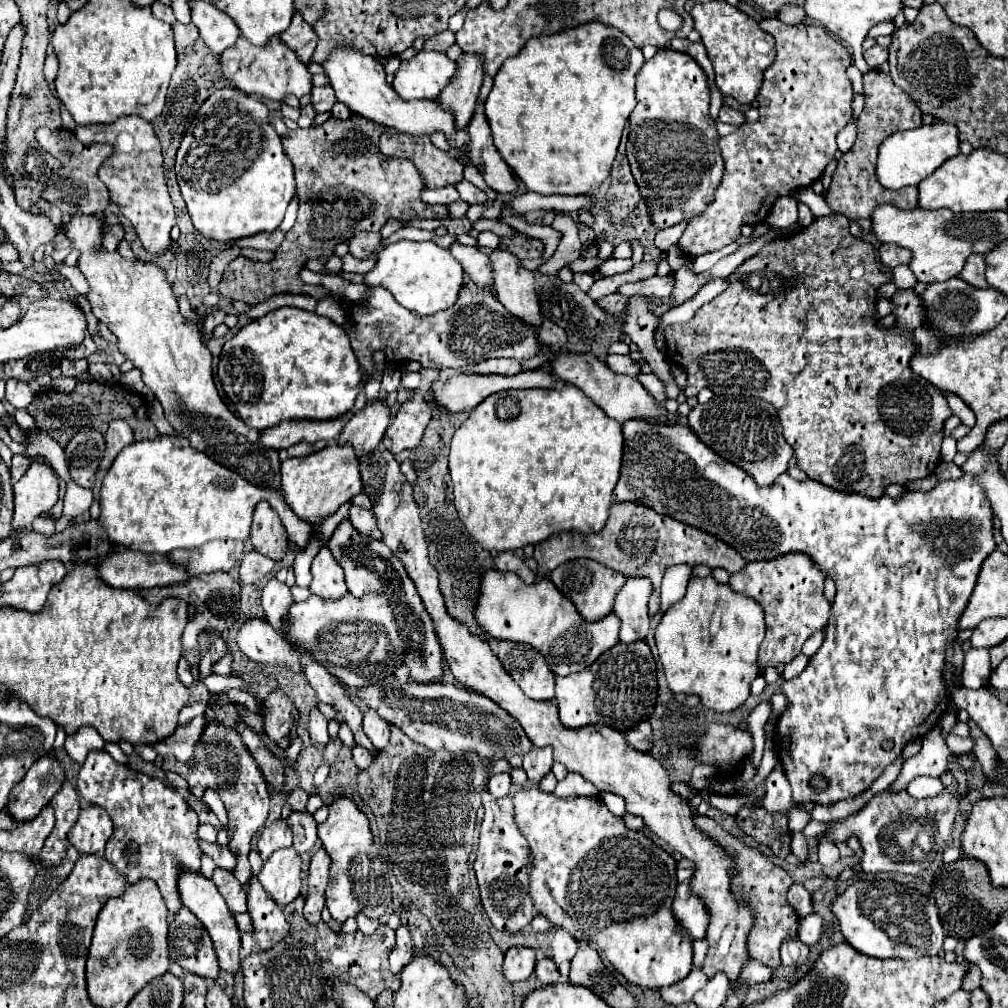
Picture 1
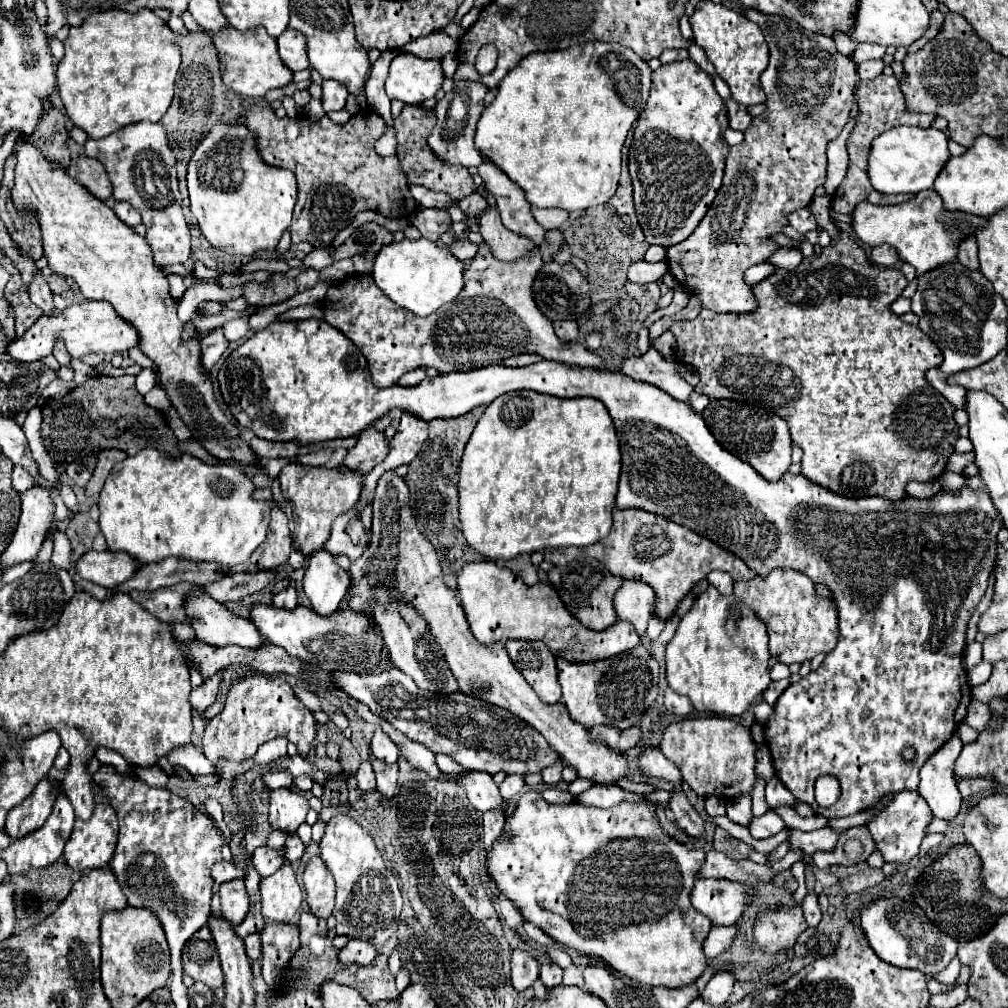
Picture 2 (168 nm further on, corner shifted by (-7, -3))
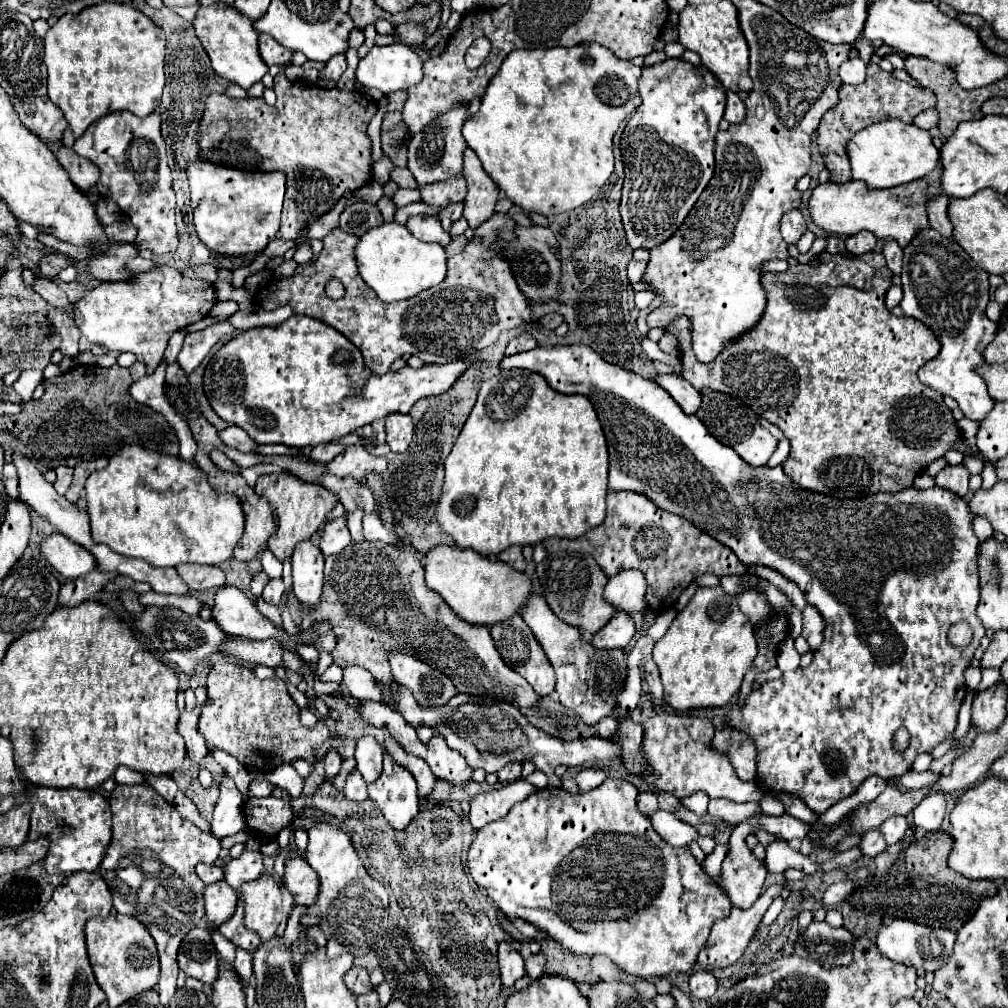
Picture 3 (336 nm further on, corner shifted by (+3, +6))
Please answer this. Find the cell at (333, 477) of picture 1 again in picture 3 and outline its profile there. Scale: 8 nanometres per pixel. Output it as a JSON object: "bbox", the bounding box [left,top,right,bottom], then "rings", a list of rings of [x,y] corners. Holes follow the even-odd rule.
{"bbox":[256,472,338,558],"rings":[[[280,472],[280,474],[264,474],[258,478],[256,482],[256,494],[264,496],[270,506],[274,508],[276,520],[278,520],[278,528],[272,534],[272,538],[268,540],[268,548],[270,552],[278,558],[290,558],[294,552],[294,546],[302,540],[310,540],[314,536],[314,532],[322,526],[326,514],[338,504],[338,494],[316,486],[312,482],[304,482],[288,472]]]}

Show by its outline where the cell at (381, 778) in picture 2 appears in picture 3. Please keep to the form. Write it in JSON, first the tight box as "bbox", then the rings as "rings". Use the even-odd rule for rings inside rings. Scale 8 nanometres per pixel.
{"bbox":[368,754,420,830],"rings":[[[384,754],[384,770],[380,778],[368,784],[368,796],[396,830],[404,830],[410,824],[420,804],[414,776],[406,768],[400,768],[388,754]]]}

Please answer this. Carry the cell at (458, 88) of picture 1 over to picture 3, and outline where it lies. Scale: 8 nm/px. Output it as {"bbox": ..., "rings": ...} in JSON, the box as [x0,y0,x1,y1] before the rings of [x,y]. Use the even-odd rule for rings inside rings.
{"bbox":[408,108,468,186],"rings":[[[452,108],[452,112],[444,112],[444,116],[432,120],[432,124],[424,128],[424,132],[412,136],[408,144],[408,170],[414,174],[418,186],[448,180],[450,176],[462,172],[462,154],[464,148],[468,146],[462,140],[460,130],[466,118],[468,118],[468,108]]]}

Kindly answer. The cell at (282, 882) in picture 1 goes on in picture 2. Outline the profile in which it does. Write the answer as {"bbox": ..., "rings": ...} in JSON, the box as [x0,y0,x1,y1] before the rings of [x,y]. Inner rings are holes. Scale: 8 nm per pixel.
{"bbox":[260,865,304,923],"rings":[[[282,865],[274,875],[260,881],[262,917],[268,923],[290,923],[302,901],[304,895],[290,865]]]}

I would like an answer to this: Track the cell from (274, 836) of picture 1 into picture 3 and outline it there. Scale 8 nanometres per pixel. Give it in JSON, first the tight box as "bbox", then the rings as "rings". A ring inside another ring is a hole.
{"bbox":[224,850,264,890],"rings":[[[244,850],[238,858],[232,858],[224,866],[224,880],[234,890],[238,890],[244,882],[258,878],[262,874],[262,868],[264,868],[264,856],[262,856],[262,852]]]}

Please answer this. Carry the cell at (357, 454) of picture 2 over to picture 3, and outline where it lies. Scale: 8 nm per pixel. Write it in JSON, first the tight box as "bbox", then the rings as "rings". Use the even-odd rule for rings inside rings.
{"bbox":[328,446,386,482],"rings":[[[348,446],[340,456],[336,456],[328,464],[328,472],[336,476],[352,476],[364,482],[366,474],[376,470],[382,472],[386,468],[386,460],[372,456],[364,446]]]}

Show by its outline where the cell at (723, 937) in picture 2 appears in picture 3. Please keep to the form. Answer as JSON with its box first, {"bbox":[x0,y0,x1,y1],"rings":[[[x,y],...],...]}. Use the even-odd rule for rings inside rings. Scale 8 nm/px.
{"bbox":[698,884,782,968],"rings":[[[772,884],[766,892],[760,894],[760,898],[754,902],[754,906],[750,910],[738,910],[738,908],[732,908],[730,916],[724,918],[724,920],[718,920],[714,926],[712,926],[712,932],[704,944],[704,948],[700,950],[698,954],[698,964],[704,966],[704,968],[726,968],[730,964],[734,964],[742,954],[744,954],[744,948],[746,944],[750,942],[752,934],[756,932],[764,912],[768,910],[768,906],[772,904],[772,900],[776,896],[780,896],[782,892],[782,884]]]}

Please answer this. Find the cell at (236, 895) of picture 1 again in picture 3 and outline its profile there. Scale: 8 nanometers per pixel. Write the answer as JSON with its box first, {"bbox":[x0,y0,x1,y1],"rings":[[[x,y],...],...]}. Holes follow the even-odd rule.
{"bbox":[204,880,238,928],"rings":[[[218,880],[216,884],[206,886],[204,902],[206,902],[206,922],[210,924],[210,928],[218,928],[234,914],[238,894],[234,888],[228,888],[224,880]]]}

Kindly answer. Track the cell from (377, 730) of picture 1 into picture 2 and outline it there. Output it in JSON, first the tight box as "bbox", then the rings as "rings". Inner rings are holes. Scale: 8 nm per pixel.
{"bbox":[370,729,400,765],"rings":[[[376,729],[370,745],[372,745],[372,753],[374,753],[374,757],[378,761],[388,763],[388,765],[396,763],[396,759],[398,759],[400,753],[398,753],[398,749],[394,749],[394,743],[390,741],[390,737],[386,737],[386,733],[382,733],[380,729]]]}

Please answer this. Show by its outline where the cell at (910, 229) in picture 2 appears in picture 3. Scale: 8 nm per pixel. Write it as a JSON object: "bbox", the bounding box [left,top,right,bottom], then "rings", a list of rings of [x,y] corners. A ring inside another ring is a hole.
{"bbox":[808,180,928,248],"rings":[[[852,180],[846,184],[820,184],[808,204],[812,220],[830,234],[854,236],[860,230],[870,230],[880,240],[896,240],[900,248],[906,248],[924,228],[928,228],[928,180],[916,180],[902,184],[900,188],[870,190],[864,182]]]}

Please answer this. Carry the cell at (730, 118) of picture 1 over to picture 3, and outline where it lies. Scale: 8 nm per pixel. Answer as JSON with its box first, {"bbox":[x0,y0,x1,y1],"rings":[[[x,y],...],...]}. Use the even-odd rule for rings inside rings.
{"bbox":[724,90,746,124],"rings":[[[728,90],[726,92],[726,110],[724,110],[724,120],[728,120],[730,124],[738,124],[738,122],[742,122],[744,120],[744,116],[746,116],[746,106],[744,106],[744,102],[740,100],[740,96],[736,94],[736,92],[732,92],[732,90]]]}

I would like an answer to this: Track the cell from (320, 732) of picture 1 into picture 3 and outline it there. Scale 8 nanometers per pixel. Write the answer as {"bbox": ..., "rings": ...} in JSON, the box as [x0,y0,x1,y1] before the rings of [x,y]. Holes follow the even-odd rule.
{"bbox":[324,748,342,778],"rings":[[[330,748],[330,750],[326,752],[326,756],[324,756],[326,778],[330,778],[330,776],[336,776],[336,774],[338,774],[338,770],[340,770],[340,764],[342,764],[342,758],[340,758],[340,754],[338,754],[334,748]]]}

